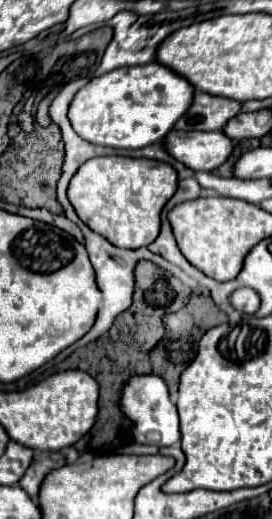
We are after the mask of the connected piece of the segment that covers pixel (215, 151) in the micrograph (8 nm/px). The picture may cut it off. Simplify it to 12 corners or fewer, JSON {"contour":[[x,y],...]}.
{"contour":[[169,131],[167,153],[193,171],[233,151],[223,131]]}

